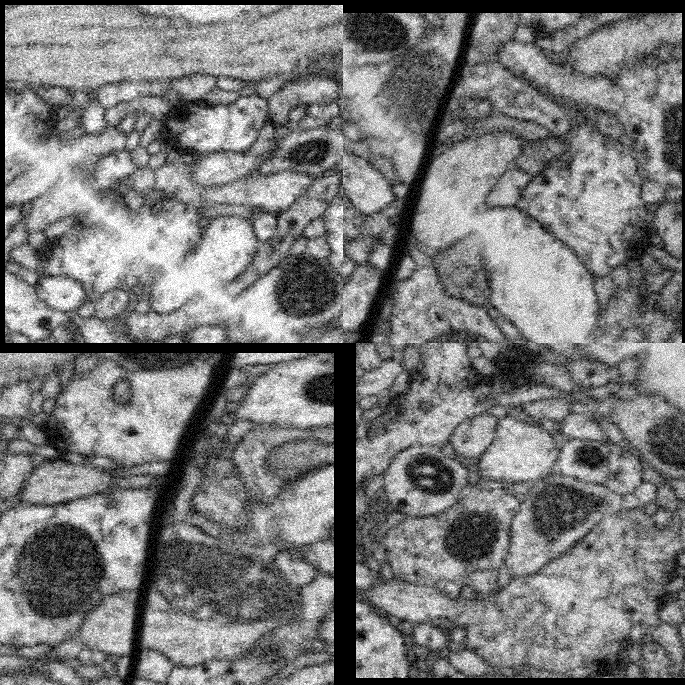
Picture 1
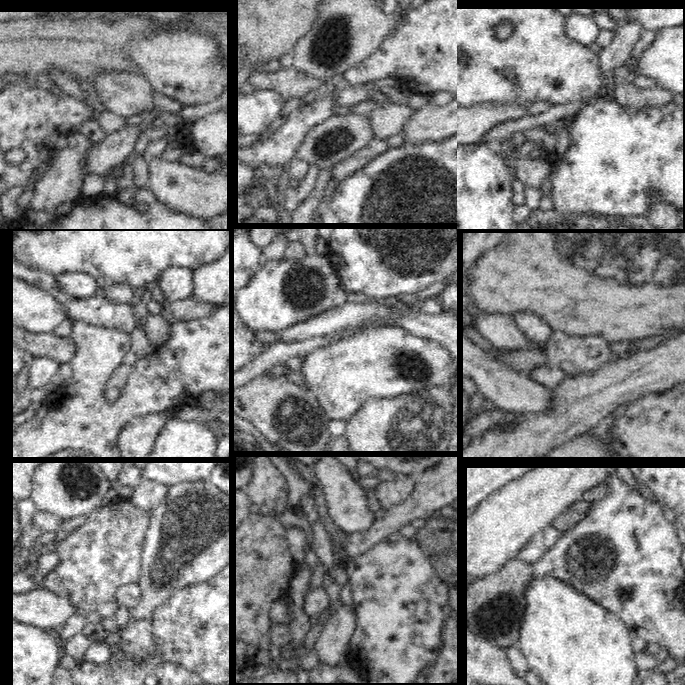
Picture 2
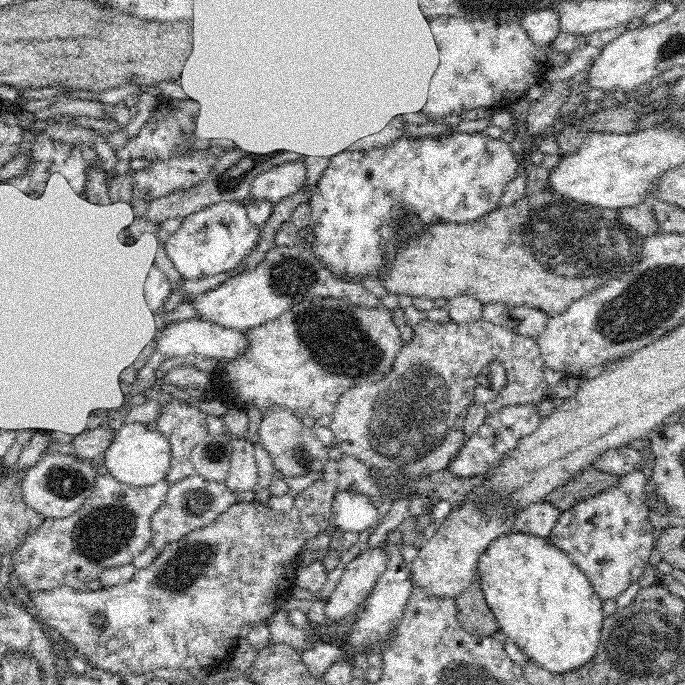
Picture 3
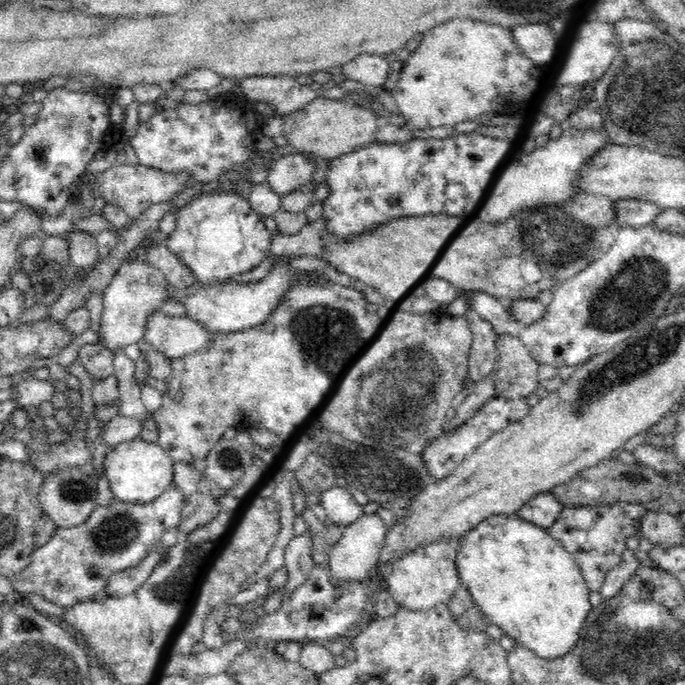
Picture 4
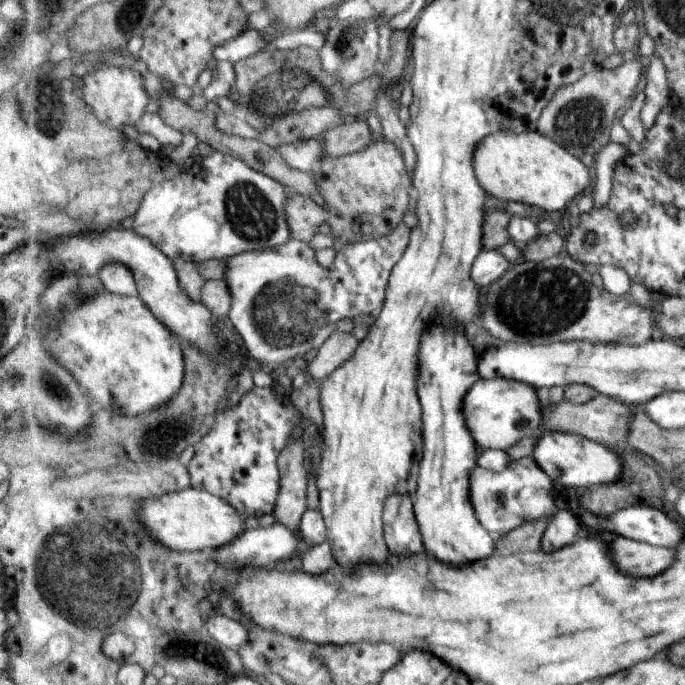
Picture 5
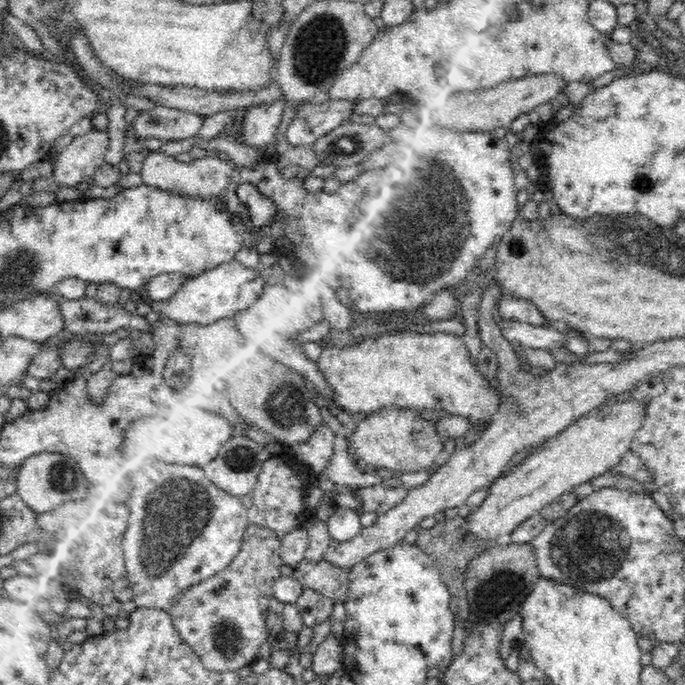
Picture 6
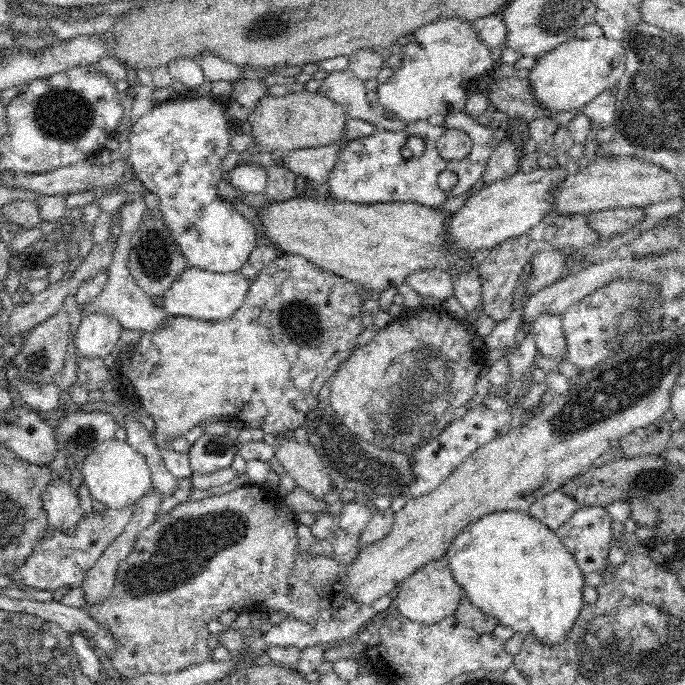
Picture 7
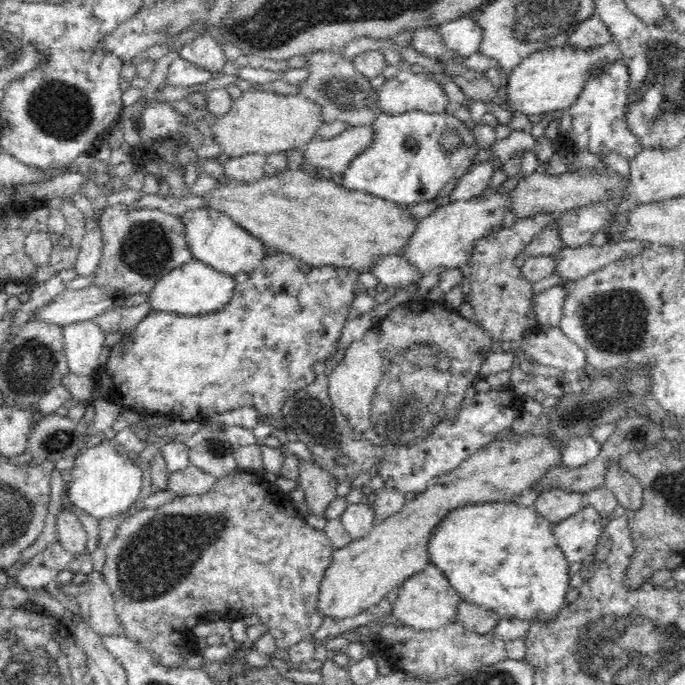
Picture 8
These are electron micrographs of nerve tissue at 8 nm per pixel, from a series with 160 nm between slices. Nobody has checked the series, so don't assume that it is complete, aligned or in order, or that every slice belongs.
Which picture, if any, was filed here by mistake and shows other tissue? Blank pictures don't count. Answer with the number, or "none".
5

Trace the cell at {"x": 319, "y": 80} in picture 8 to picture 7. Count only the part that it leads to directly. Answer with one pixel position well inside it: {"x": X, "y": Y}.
{"x": 343, "y": 86}

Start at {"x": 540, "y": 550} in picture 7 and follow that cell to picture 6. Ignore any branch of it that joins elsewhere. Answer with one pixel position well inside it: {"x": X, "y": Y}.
{"x": 593, "y": 653}

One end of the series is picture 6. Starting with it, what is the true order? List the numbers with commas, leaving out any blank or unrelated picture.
6, 2, 1, 3, 4, 7, 8

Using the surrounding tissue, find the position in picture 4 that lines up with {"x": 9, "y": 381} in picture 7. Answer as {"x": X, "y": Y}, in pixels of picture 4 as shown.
{"x": 15, "y": 385}

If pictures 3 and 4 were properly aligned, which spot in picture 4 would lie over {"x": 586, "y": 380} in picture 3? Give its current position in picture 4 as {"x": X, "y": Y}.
{"x": 578, "y": 375}

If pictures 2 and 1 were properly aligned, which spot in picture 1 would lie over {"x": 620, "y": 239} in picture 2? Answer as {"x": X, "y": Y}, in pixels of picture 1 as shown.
{"x": 238, "y": 577}

